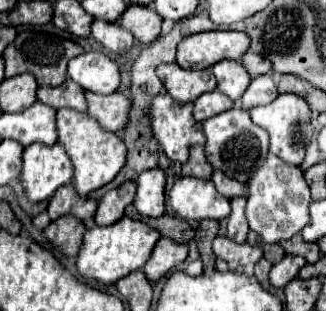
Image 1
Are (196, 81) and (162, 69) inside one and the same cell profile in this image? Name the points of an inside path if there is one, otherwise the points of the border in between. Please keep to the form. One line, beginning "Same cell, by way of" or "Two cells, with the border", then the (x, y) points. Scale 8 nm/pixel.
Same cell, by way of (179, 74)

